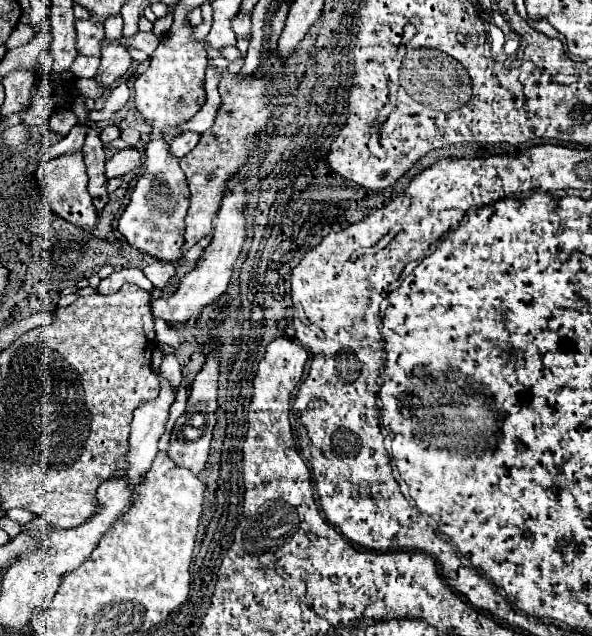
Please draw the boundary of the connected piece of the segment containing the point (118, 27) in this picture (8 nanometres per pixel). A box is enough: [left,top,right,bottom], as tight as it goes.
[104,15,124,40]

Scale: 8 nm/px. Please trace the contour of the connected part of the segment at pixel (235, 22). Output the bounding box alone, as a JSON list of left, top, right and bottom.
[231,10,251,38]

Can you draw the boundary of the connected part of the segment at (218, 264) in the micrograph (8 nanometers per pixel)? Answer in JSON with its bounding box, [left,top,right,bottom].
[151,184,247,322]

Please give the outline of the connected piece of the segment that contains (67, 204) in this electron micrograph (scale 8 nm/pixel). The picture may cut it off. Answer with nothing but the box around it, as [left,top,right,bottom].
[35,150,97,230]

